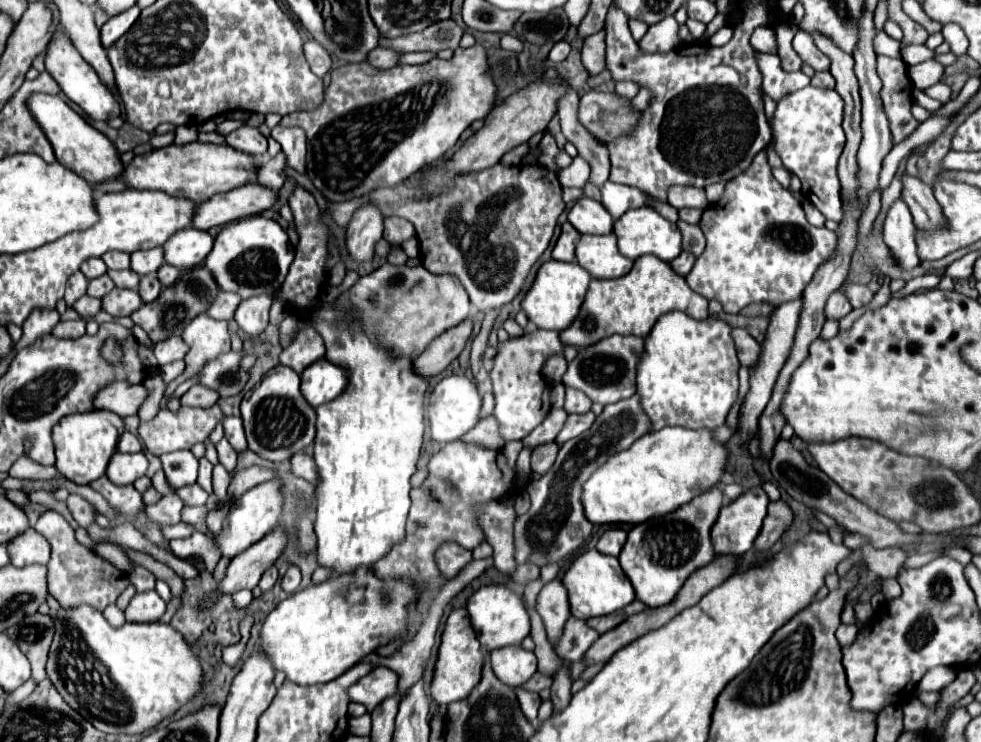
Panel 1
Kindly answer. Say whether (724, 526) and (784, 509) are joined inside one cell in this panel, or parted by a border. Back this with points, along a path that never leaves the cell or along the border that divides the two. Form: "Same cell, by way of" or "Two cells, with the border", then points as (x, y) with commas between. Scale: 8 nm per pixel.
Two cells, with the border (753, 547), (756, 538), (759, 536), (760, 530), (762, 529), (764, 518), (767, 516), (767, 507), (769, 502)

